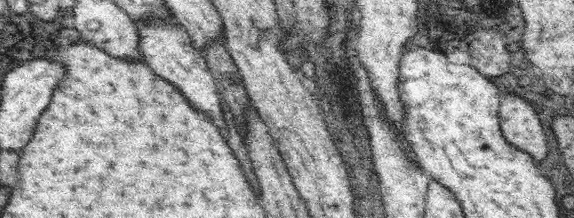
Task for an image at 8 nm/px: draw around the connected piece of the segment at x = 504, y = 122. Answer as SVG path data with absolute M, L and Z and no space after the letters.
M501 96L500 127L506 140L540 165L547 156L547 136L531 104L517 96Z

